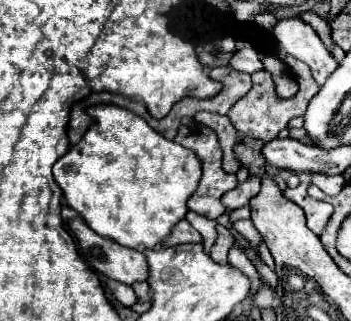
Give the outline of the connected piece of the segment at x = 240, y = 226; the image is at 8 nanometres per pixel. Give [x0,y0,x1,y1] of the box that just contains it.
[233,219,261,249]

